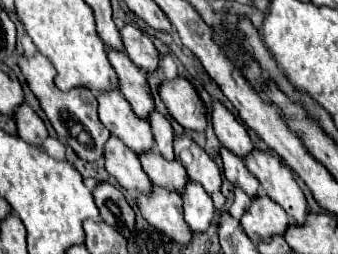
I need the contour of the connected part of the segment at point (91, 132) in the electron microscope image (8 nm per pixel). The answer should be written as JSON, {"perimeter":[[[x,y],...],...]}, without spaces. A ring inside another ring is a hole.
{"perimeter":[[[35,54],[33,58],[23,56],[19,60],[19,66],[25,74],[25,80],[27,80],[29,88],[39,98],[41,108],[45,110],[49,122],[57,130],[59,138],[65,144],[69,144],[81,160],[101,162],[103,160],[103,146],[105,146],[105,142],[111,134],[105,130],[105,126],[97,118],[97,98],[95,98],[95,94],[91,90],[85,90],[85,88],[75,88],[75,90],[61,92],[55,86],[55,68],[53,68],[53,64],[41,54]]]}

